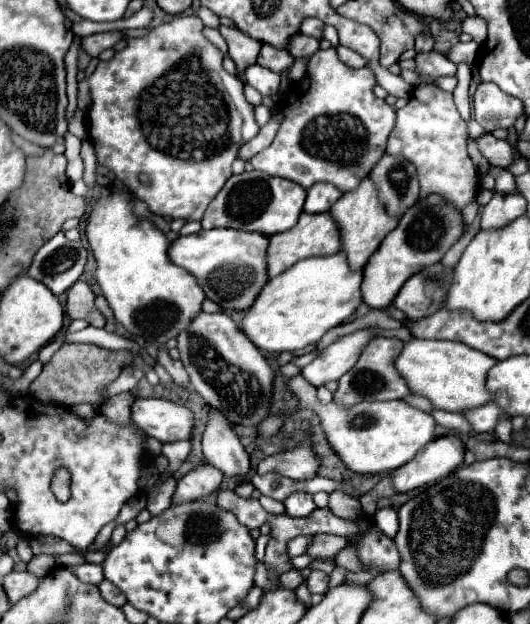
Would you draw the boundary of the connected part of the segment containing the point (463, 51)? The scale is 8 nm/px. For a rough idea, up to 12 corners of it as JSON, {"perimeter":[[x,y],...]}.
{"perimeter":[[459,42],[446,56],[456,65],[476,62],[480,45]]}

